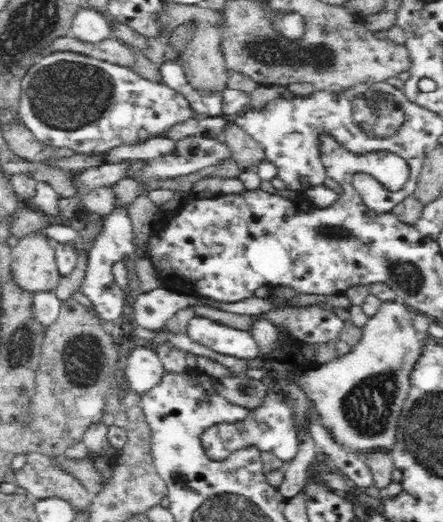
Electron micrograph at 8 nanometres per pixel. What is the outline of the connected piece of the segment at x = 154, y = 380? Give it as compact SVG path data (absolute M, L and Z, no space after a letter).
M140 343L132 350L126 369L123 370L130 386L140 395L152 391L154 387L162 383L165 375L165 368L157 357L155 348Z

